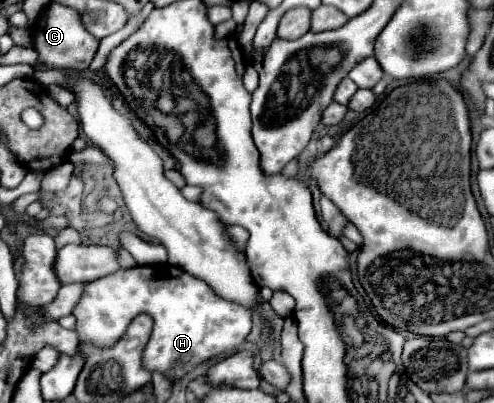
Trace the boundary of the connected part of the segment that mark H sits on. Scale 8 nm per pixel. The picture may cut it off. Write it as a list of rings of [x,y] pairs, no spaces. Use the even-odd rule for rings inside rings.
[[[155,264],[119,270],[85,284],[83,296],[73,310],[73,316],[77,318],[75,332],[79,336],[79,346],[115,346],[125,334],[129,322],[139,314],[149,314],[153,318],[153,332],[143,350],[143,366],[149,372],[167,376],[171,382],[181,380],[203,362],[235,354],[251,332],[249,310],[219,298],[203,280],[193,278],[177,266]]]

